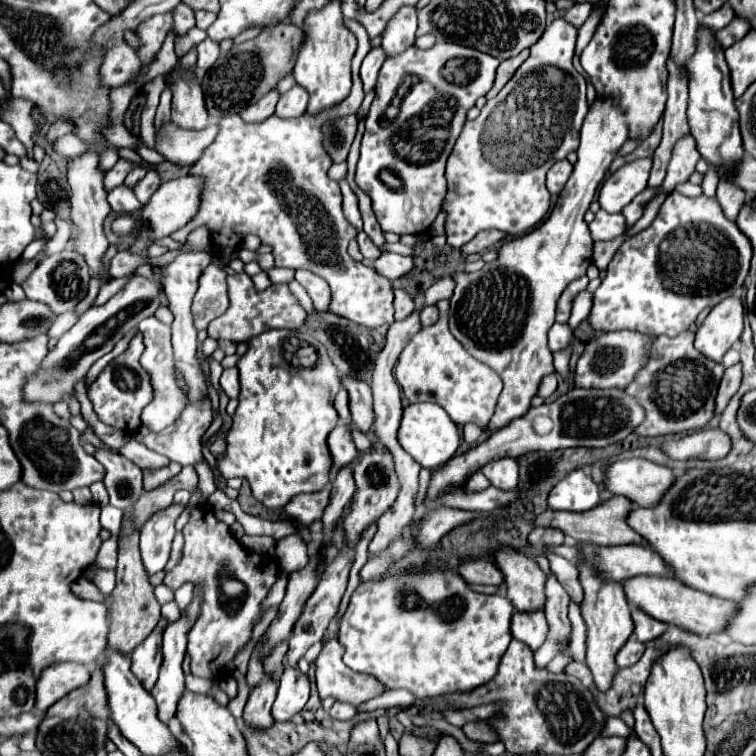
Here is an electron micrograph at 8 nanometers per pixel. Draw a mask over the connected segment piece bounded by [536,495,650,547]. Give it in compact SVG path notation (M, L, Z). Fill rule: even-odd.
M612 497L600 505L596 505L590 511L584 513L552 513L550 509L544 511L542 515L536 517L536 525L552 525L564 531L564 535L570 535L572 539L576 539L578 543L592 543L592 545L600 545L600 547L614 547L614 545L644 545L650 547L642 537L638 537L638 533L628 525L628 513L632 511L632 501L628 501L628 497Z

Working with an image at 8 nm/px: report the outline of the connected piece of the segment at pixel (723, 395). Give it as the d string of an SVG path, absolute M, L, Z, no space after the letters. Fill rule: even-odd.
M741 363L730 367L724 371L724 377L722 377L722 383L718 387L718 395L716 395L716 415L720 415L724 411L724 407L728 405L730 397L738 391L742 380L742 366Z

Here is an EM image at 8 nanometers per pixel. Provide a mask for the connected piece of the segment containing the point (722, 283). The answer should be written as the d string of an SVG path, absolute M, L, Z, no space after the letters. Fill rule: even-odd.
M672 191L662 203L652 225L624 241L610 261L608 273L592 299L592 311L588 315L590 329L592 333L630 329L650 335L676 337L682 331L688 331L706 307L718 305L744 285L750 269L750 257L752 245L748 237L724 215L716 197L686 197Z

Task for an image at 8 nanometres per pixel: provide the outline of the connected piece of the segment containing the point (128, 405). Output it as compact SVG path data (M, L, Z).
M136 333L132 337L128 349L120 357L116 357L112 363L108 363L108 367L100 373L100 377L92 383L92 387L88 391L88 397L94 405L98 419L112 427L124 429L126 433L134 433L138 429L140 413L142 413L144 405L148 405L148 401L152 401L150 377L148 377L148 373L144 373L144 369L140 367L140 361L138 361L142 351L144 351L142 333Z

